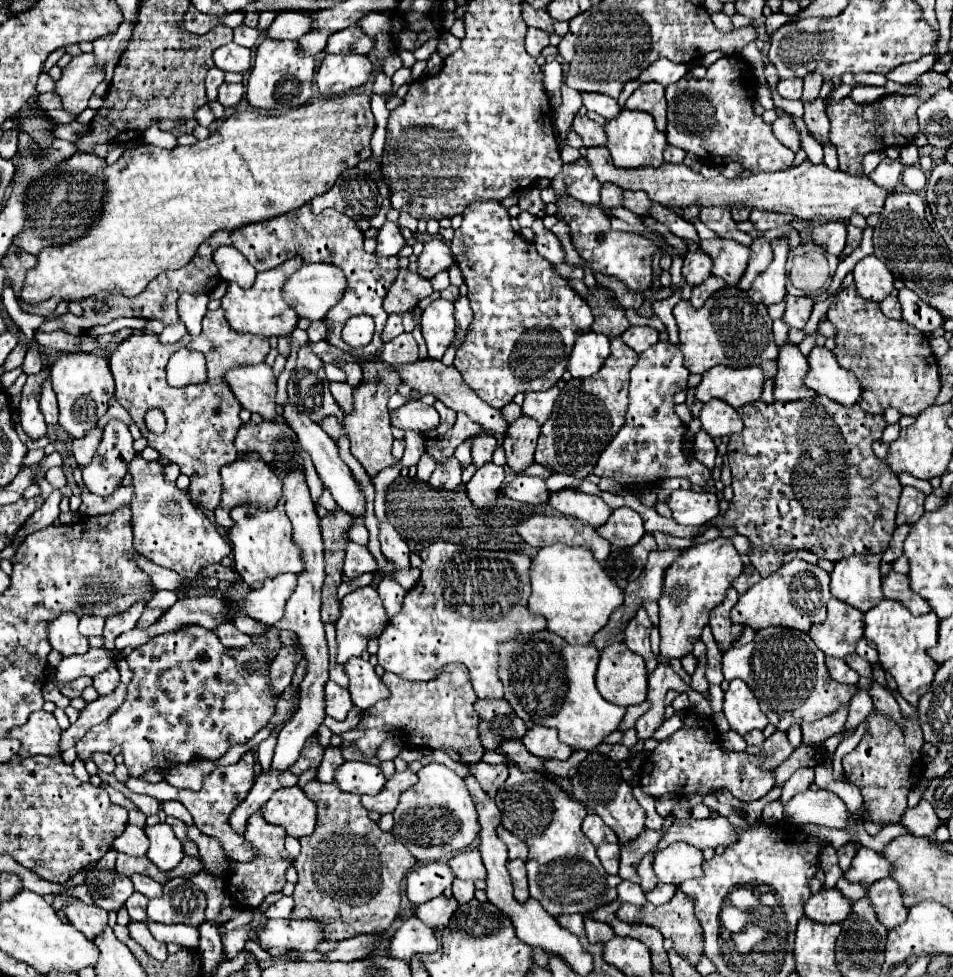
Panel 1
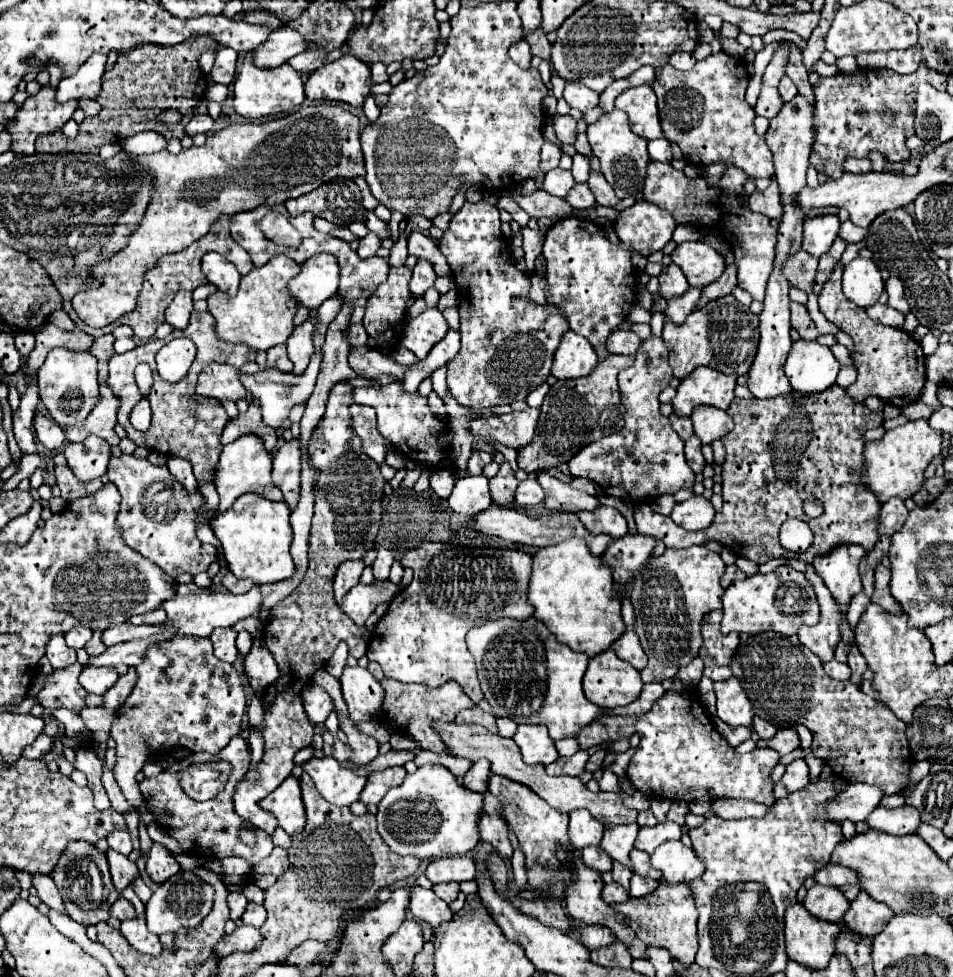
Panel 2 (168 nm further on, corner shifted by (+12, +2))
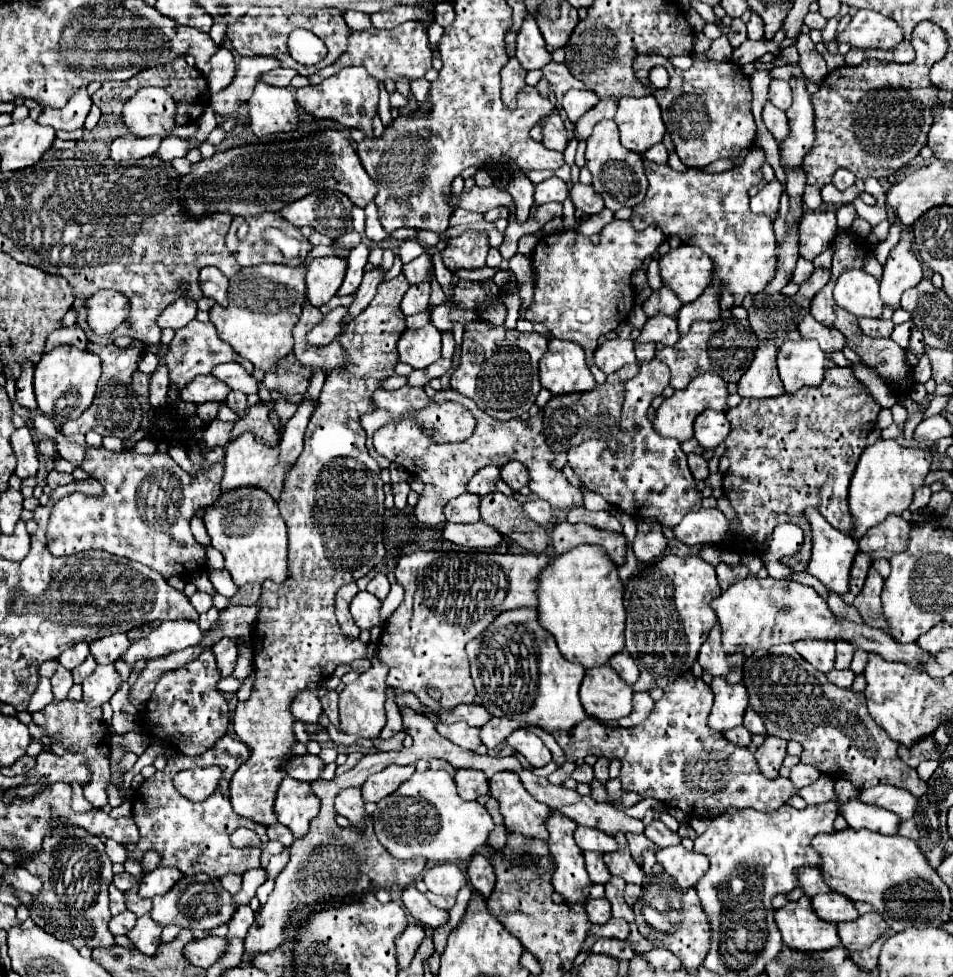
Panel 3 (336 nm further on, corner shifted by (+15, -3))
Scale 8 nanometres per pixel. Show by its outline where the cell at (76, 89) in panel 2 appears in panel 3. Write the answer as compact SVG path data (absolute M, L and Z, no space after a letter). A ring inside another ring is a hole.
M79 87L73 97L67 101L65 107L61 109L45 109L39 115L39 123L41 125L51 125L55 129L63 129L63 131L73 131L83 127L85 117L91 109L91 95L87 93L87 87Z

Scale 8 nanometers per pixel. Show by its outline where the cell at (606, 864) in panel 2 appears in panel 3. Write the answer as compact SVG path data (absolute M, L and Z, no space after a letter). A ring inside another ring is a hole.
M585 851L585 865L587 865L587 873L591 877L593 883L607 883L611 879L611 873L607 869L607 865L603 863L603 857L597 851Z

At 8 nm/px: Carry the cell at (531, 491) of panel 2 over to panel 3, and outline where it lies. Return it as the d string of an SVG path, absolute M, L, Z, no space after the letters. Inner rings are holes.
M539 497L529 499L523 503L523 511L537 523L555 523L553 513L551 513L551 505Z

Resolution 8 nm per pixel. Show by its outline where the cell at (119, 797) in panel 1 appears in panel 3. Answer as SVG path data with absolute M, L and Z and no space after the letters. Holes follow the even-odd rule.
M63 699L63 701L53 701L41 711L33 713L33 723L41 725L47 735L51 737L51 751L55 755L63 753L83 753L91 771L91 781L83 785L83 795L85 799L93 805L93 809L101 809L107 803L107 793L105 787L109 783L109 753L111 753L111 743L109 743L109 729L101 717L101 709L89 707L83 701L75 699Z

